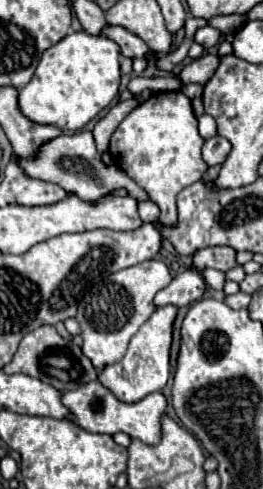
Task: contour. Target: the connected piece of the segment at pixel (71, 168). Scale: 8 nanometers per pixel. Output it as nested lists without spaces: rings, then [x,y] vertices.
[[[80,132],[76,136],[62,134],[56,140],[52,140],[52,144],[44,144],[44,152],[40,152],[40,160],[32,160],[32,164],[28,164],[28,160],[20,160],[20,164],[24,164],[24,170],[28,172],[28,176],[36,176],[40,180],[58,184],[66,192],[72,190],[76,192],[78,198],[86,202],[96,202],[102,196],[128,186],[128,176],[120,168],[116,168],[114,164],[106,166],[102,162],[90,132]]]

